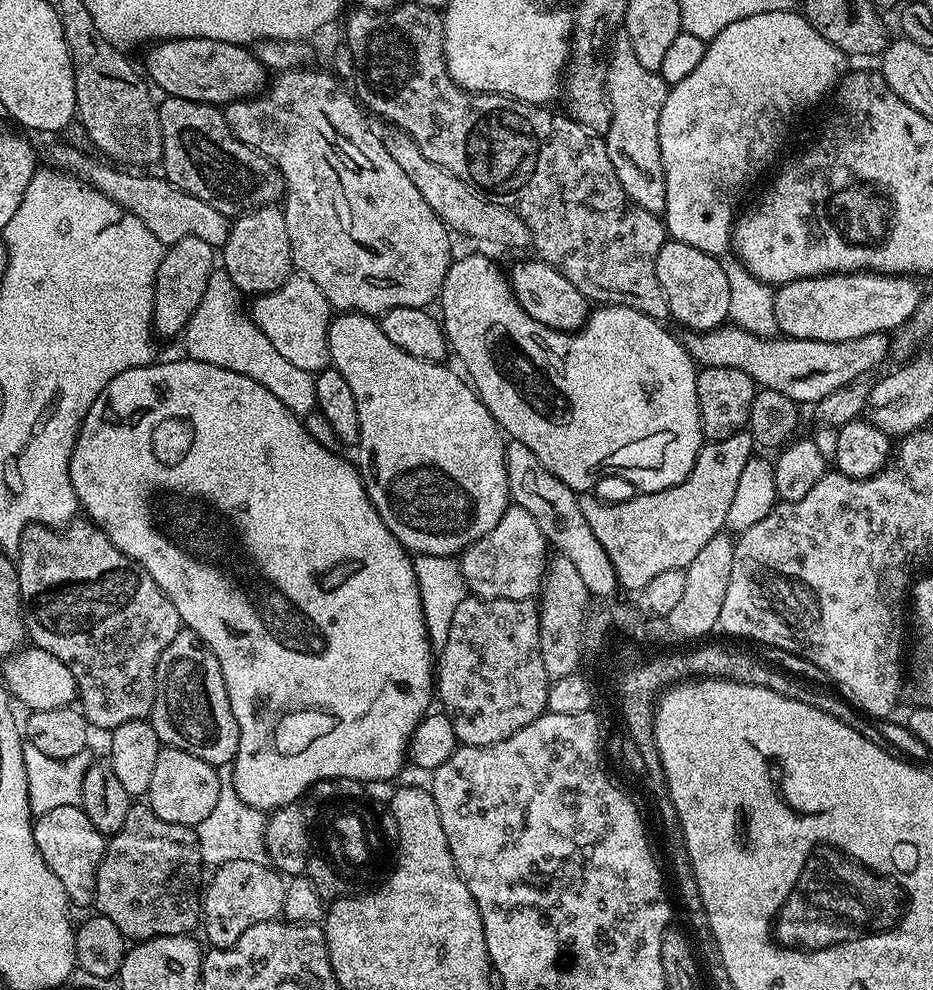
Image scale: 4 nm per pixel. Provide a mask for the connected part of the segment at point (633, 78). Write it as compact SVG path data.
M623 34L617 36L617 40L612 44L612 49L608 52L608 64L606 60L604 74L604 88L608 92L608 105L612 111L612 121L606 137L608 153L613 165L622 169L618 171L618 182L622 182L622 190L626 190L626 194L635 204L642 206L642 210L660 214L663 213L666 206L666 178L660 153L658 118L662 118L662 102L666 102L666 94L670 85L661 78L659 72L646 70L646 66L638 62L638 57L634 54L634 46L630 46L628 36Z

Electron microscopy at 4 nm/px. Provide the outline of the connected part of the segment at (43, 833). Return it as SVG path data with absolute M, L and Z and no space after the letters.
M58 806L58 810L46 810L46 814L35 817L32 833L34 846L42 854L46 866L54 870L62 890L66 890L73 905L91 905L96 899L96 875L104 857L106 837L94 830L94 822L86 818L84 809L79 806Z

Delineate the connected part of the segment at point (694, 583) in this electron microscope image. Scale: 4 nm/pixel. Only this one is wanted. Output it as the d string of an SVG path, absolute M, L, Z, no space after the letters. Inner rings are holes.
M726 532L715 535L702 546L701 552L685 568L686 587L681 595L681 601L674 606L666 618L672 630L681 640L692 642L694 638L703 639L704 634L716 630L719 625L723 599L730 582L731 567L733 566L733 550L735 541Z

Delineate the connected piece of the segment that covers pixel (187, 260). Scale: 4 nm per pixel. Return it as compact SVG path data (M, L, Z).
M182 238L167 245L154 282L152 330L157 337L179 337L183 333L194 310L198 310L198 302L202 302L202 294L206 294L206 282L212 277L215 260L217 263L217 253L202 238Z

